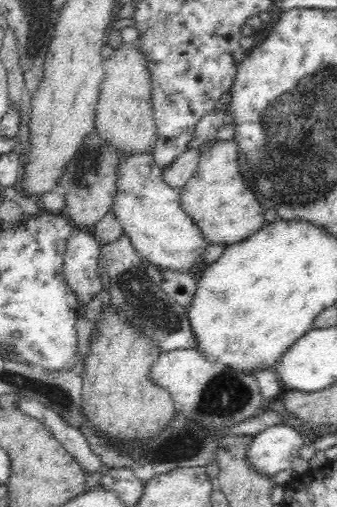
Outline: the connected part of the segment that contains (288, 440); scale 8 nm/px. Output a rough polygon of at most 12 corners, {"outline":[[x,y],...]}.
{"outline":[[274,425],[247,450],[256,471],[291,469],[310,440],[293,426]]}

